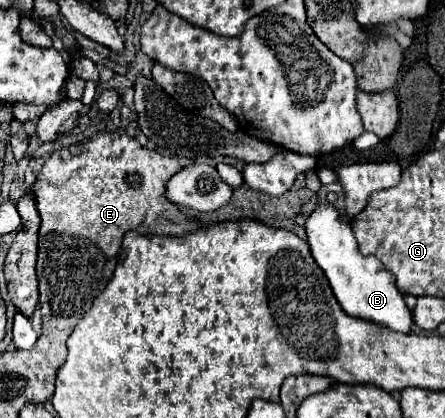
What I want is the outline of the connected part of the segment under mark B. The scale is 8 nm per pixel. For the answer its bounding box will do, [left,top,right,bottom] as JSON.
[306,203,414,333]

